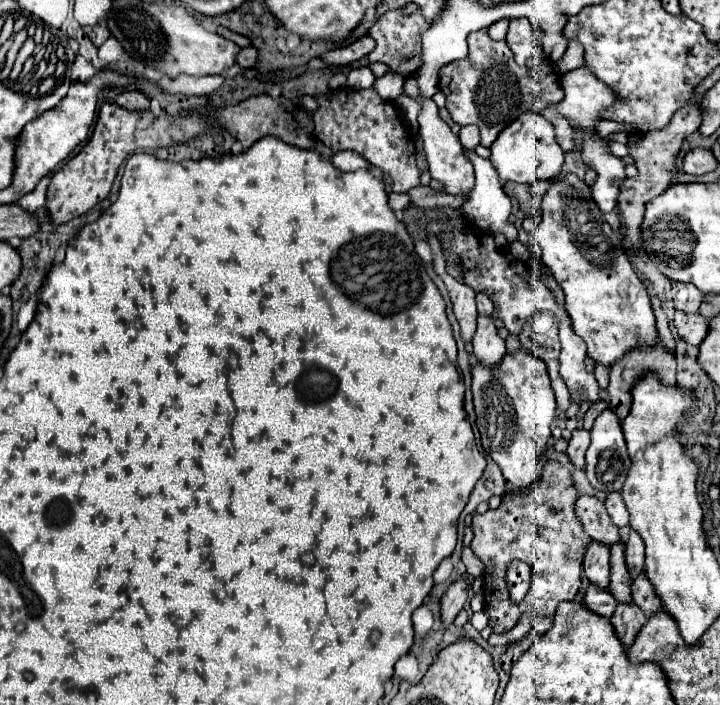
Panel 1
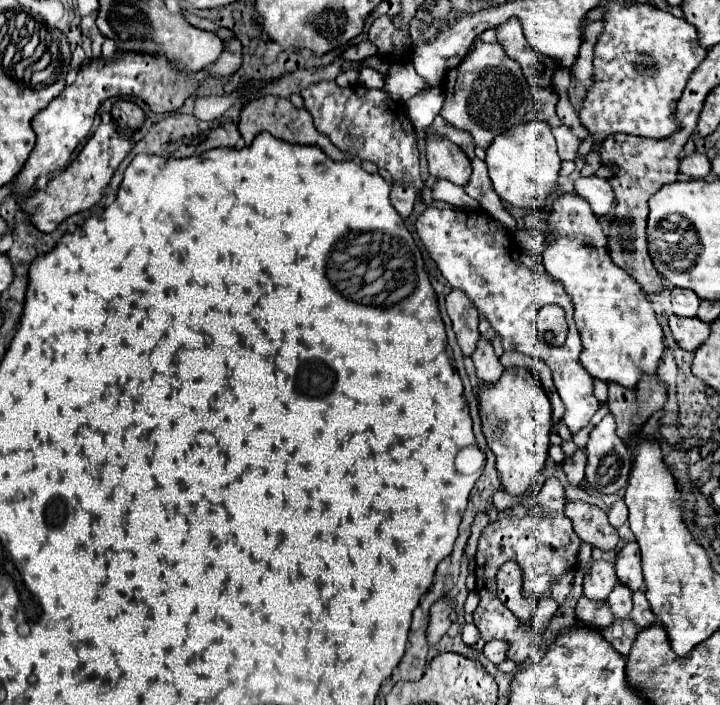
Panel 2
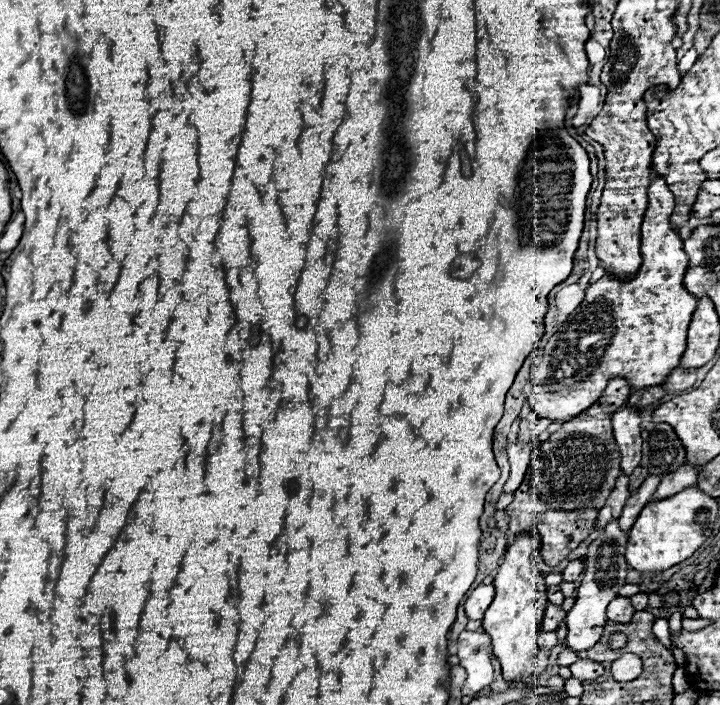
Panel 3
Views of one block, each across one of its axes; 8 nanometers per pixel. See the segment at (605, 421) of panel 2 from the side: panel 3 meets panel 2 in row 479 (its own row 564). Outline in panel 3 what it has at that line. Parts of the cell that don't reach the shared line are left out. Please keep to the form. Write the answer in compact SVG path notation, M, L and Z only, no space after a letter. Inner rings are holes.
M612 520L610 524L606 524L600 536L588 546L584 578L580 582L576 602L572 610L566 614L566 626L568 626L566 646L572 648L574 652L592 648L592 644L596 644L602 636L602 630L606 624L606 608L618 596L618 590L624 586L626 574L628 574L628 564L624 558L626 546L628 546L628 536L618 526L618 520Z

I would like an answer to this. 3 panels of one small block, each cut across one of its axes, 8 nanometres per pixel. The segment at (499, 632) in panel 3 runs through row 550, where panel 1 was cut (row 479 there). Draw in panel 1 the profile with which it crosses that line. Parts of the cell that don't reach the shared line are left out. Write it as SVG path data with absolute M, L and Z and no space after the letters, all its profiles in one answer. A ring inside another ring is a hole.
M526 350L506 354L496 368L478 364L472 368L472 394L484 452L500 466L514 488L528 488L540 476L540 456L550 440L556 412L546 364Z

